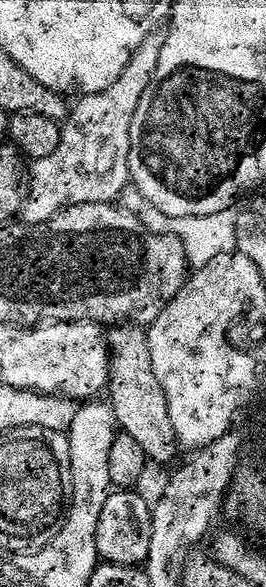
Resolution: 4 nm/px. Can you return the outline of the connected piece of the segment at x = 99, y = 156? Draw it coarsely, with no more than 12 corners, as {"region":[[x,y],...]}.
{"region":[[148,32],[31,161],[23,223],[129,187],[130,118],[158,66]]}

